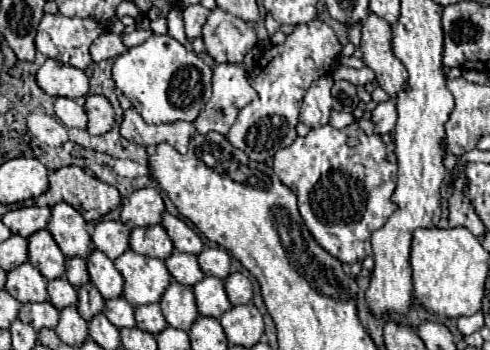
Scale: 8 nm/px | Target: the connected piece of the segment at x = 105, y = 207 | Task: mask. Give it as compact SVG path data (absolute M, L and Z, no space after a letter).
M65 166L65 168L59 168L59 170L53 170L49 174L49 190L43 192L35 204L37 206L53 206L57 202L67 202L71 204L75 210L79 210L79 214L87 220L87 222L97 222L101 216L105 216L111 208L119 206L121 204L121 196L119 196L119 190L115 186L109 186L105 182L101 182L99 178L95 176L89 176L83 168L79 166Z

